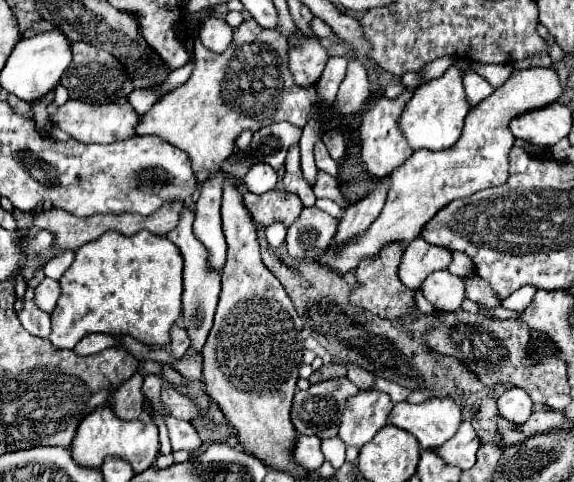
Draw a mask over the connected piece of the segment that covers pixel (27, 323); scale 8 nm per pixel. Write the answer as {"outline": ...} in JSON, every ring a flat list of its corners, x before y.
{"outline":[[29,286,27,288,27,294,25,294,25,306,23,310,19,312,19,320,23,324,23,328,27,332,31,332,33,336,39,336,39,338,47,338,51,332,51,316,45,314,45,312,39,312,39,308,35,308,33,304,33,288]]}

